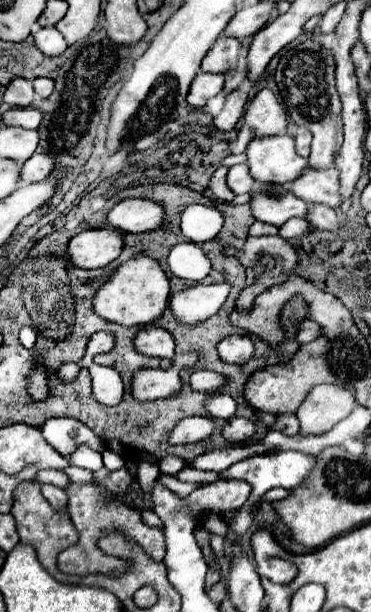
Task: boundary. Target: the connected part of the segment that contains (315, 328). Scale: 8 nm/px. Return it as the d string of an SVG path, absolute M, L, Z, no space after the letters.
M303 320L303 322L299 324L297 338L299 338L301 344L307 344L307 342L317 340L321 334L323 334L323 330L321 330L321 326L319 326L317 322L313 322L313 320Z

